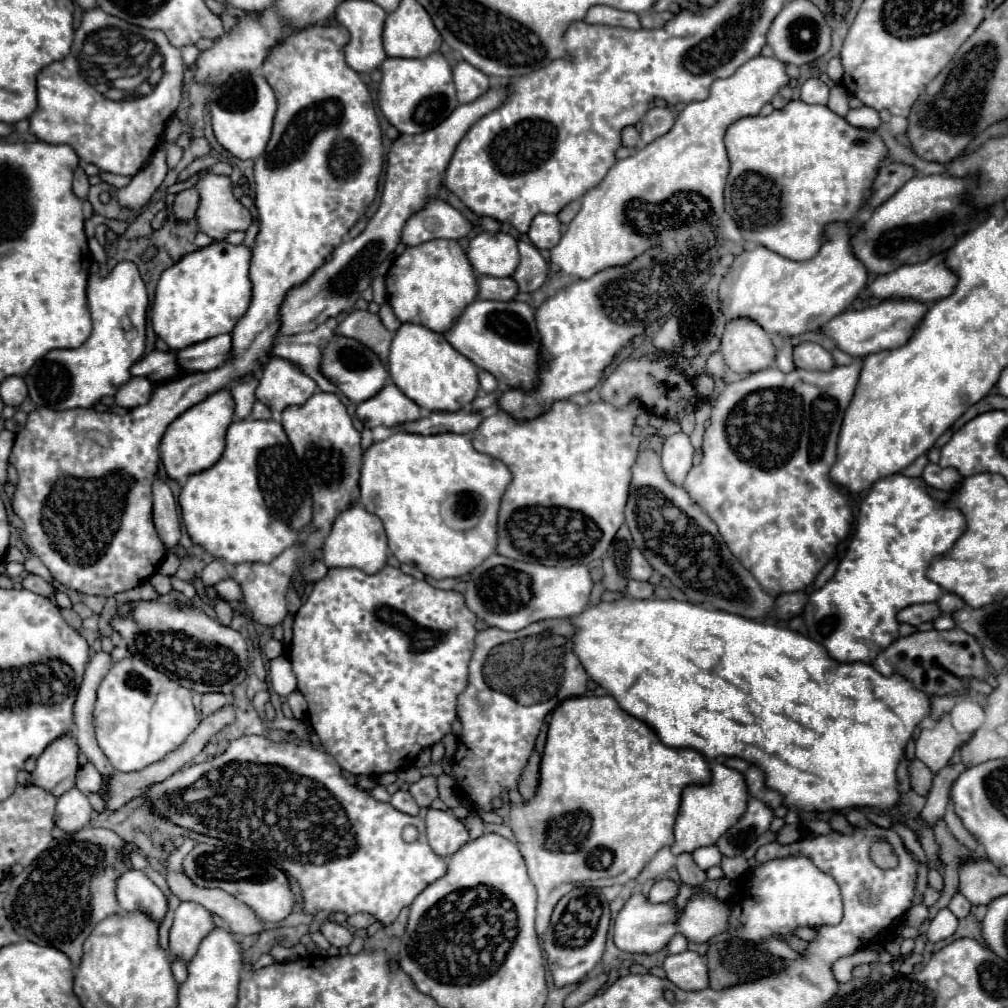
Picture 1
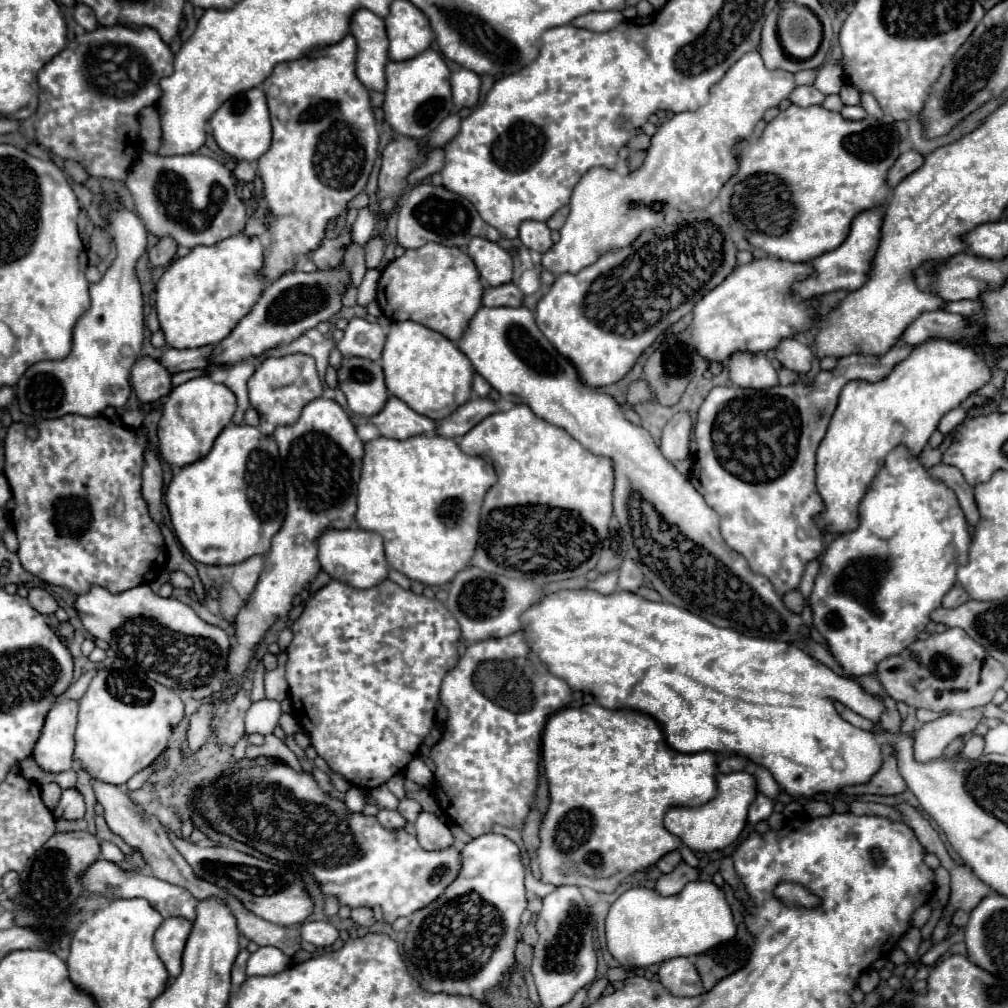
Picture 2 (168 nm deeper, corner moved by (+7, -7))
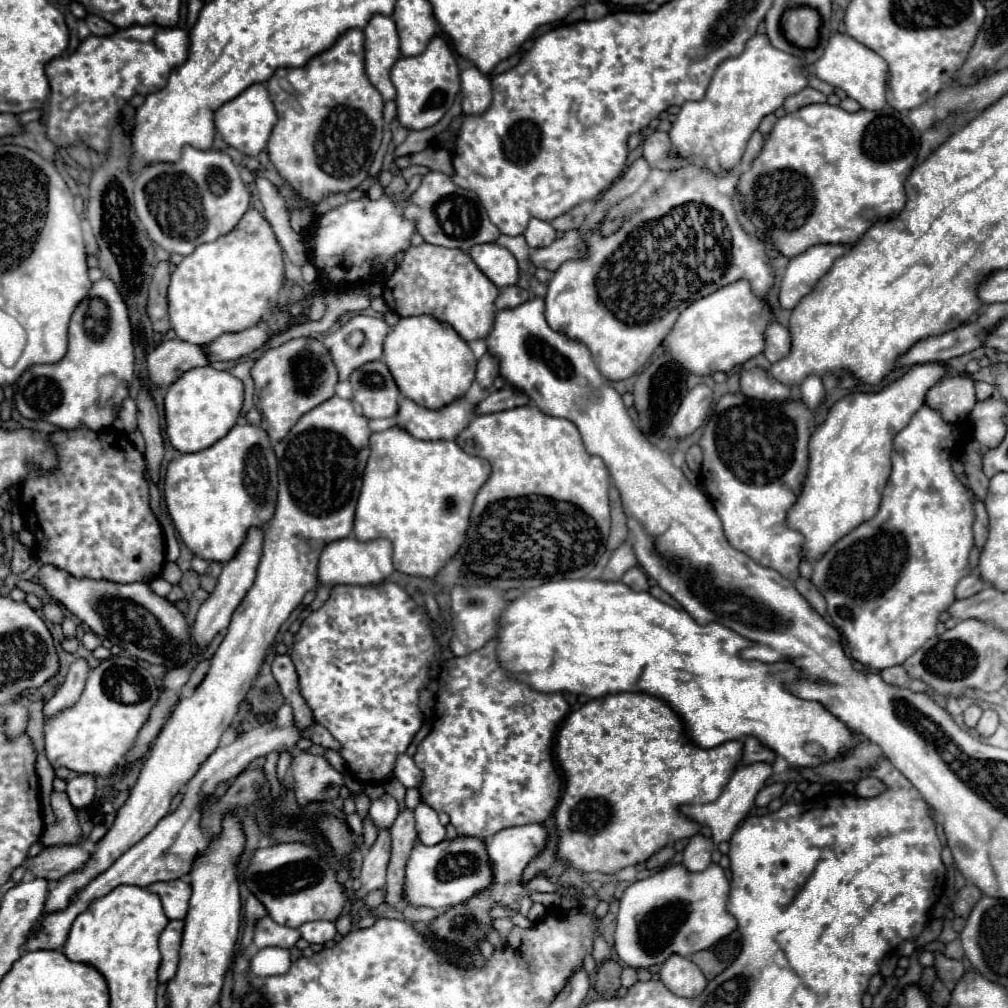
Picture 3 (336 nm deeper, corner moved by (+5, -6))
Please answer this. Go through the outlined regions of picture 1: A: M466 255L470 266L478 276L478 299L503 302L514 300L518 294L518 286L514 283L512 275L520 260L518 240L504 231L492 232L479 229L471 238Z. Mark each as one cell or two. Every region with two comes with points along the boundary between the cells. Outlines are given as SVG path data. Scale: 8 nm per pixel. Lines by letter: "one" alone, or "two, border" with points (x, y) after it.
A: two, border (478, 276), (489, 274), (498, 277), (511, 277)

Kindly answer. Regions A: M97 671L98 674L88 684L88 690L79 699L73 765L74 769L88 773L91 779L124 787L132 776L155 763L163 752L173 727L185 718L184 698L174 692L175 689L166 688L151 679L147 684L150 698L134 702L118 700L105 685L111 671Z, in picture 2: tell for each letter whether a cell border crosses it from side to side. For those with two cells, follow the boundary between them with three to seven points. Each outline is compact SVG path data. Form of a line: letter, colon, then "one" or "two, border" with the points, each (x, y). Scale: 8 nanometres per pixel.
A: one

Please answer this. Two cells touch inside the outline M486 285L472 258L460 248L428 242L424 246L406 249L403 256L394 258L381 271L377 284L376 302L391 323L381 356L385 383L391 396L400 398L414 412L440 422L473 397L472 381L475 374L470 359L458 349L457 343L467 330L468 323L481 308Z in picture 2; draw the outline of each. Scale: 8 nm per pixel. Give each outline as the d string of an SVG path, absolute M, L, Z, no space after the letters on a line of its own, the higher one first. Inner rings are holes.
M433 241L419 248L406 249L403 256L394 258L381 271L375 301L390 321L422 323L458 343L468 323L483 305L485 287L467 252Z
M412 320L391 321L386 333L380 363L391 396L400 398L414 412L437 422L448 418L459 406L471 400L475 370L457 343Z

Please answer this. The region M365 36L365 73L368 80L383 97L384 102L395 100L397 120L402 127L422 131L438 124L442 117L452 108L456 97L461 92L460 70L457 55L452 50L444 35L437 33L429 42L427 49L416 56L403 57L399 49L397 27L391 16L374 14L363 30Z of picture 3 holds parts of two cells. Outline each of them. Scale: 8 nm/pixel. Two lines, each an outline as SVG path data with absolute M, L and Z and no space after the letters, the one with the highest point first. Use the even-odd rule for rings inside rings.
M374 14L364 27L363 33L366 76L384 102L395 100L396 90L390 71L401 56L397 27L391 16Z
M437 33L424 52L410 57L400 56L400 59L394 63L390 77L396 90L397 120L402 127L414 131L434 127L452 108L461 92L461 72L457 58L449 41L444 35Z

